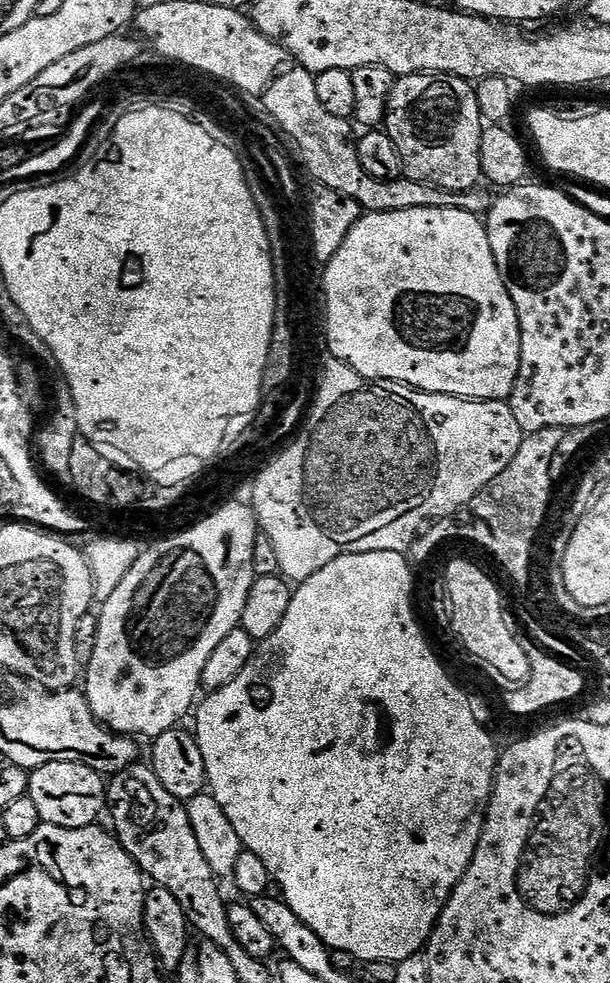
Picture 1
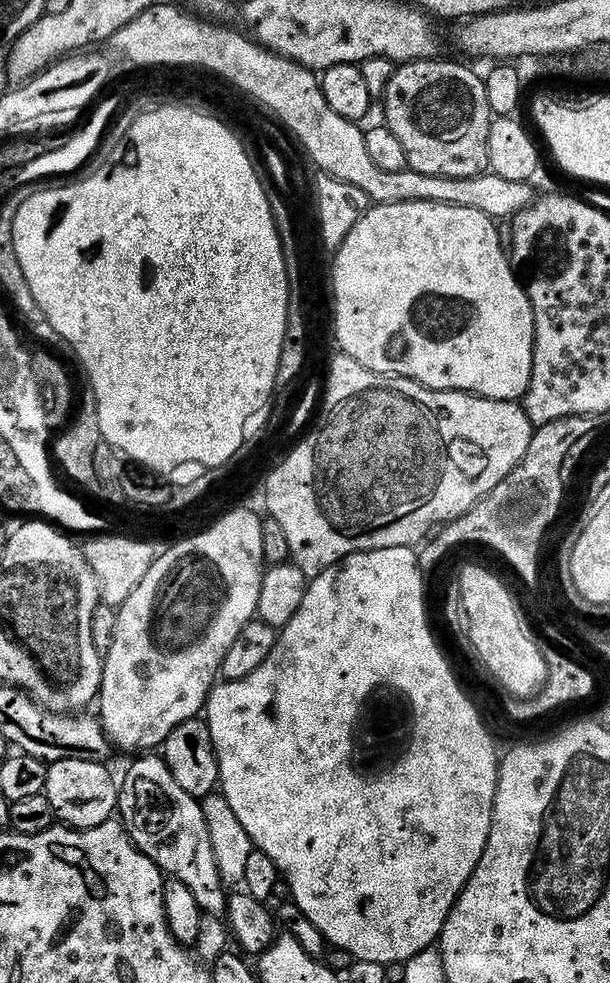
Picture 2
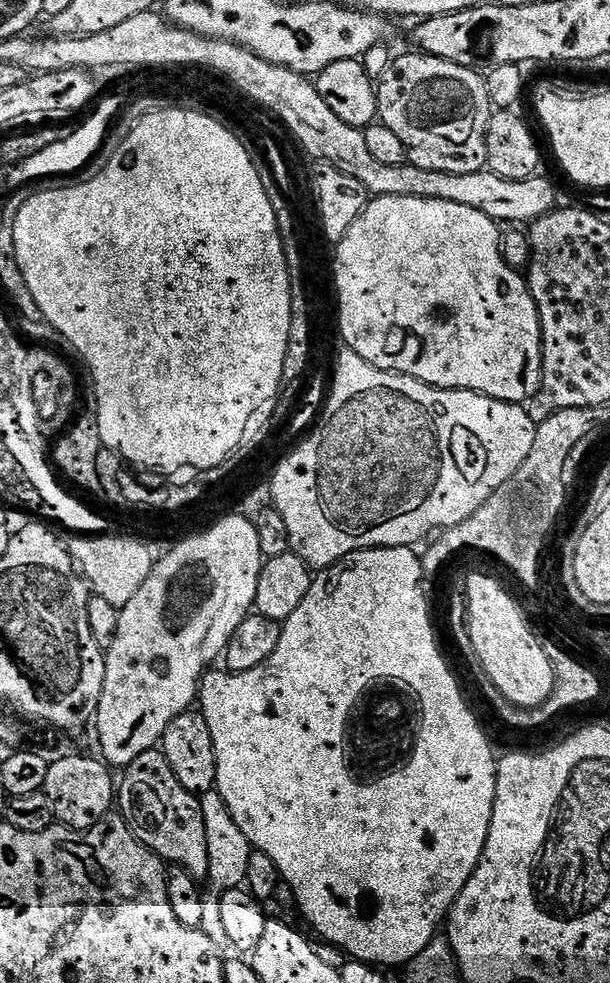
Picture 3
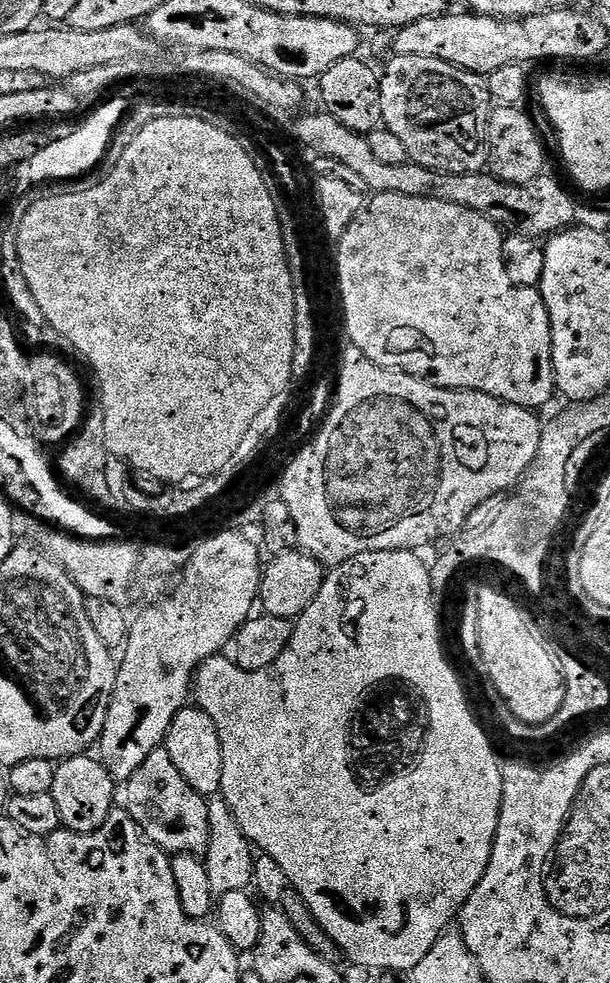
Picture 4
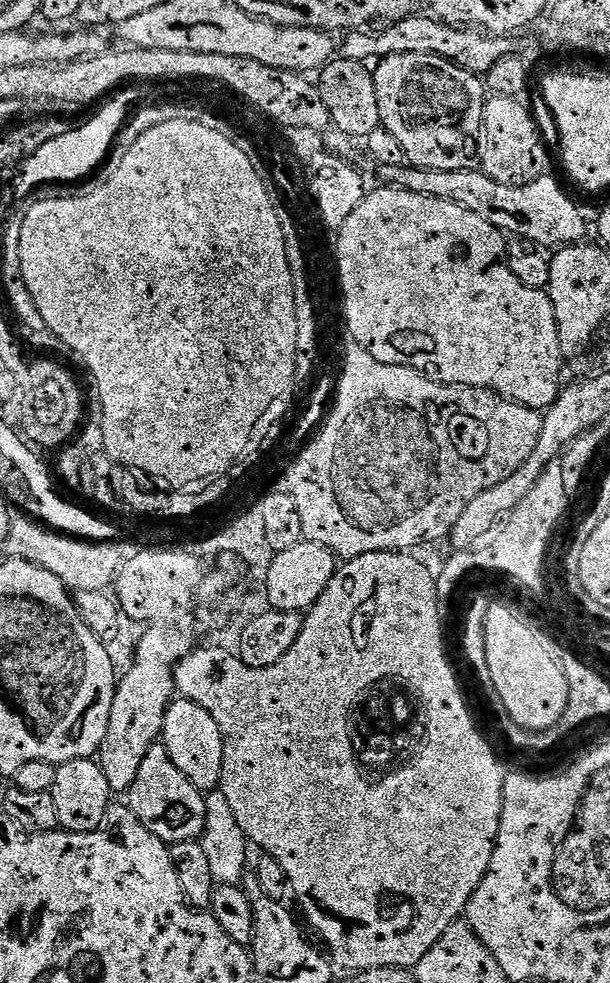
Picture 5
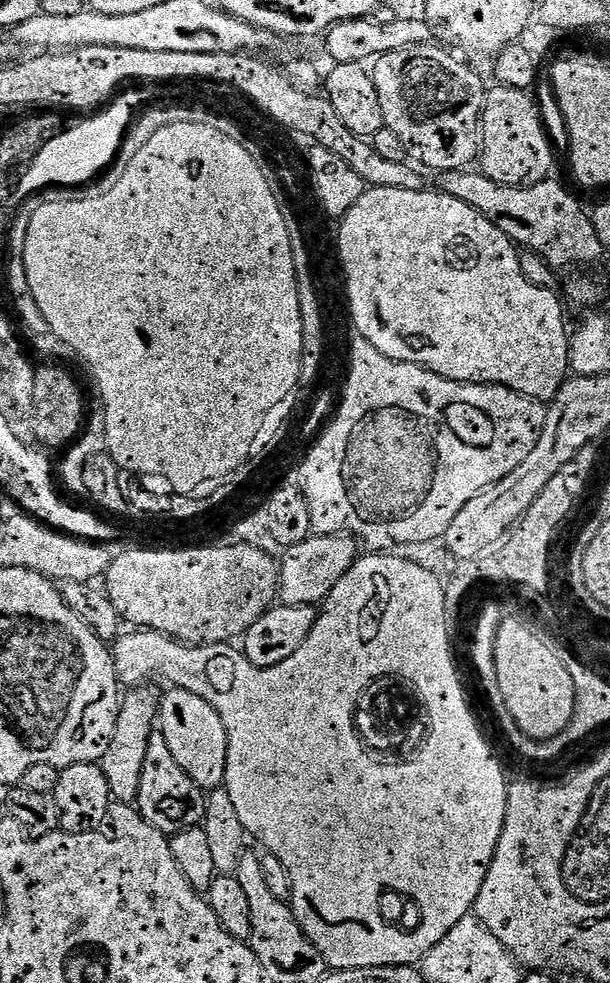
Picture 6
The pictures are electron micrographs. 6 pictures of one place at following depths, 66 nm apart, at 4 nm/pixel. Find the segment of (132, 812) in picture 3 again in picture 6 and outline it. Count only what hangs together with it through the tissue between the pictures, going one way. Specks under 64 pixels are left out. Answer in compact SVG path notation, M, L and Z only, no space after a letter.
M158 730L153 731L150 744L146 746L146 762L142 765L142 783L138 785L135 807L140 816L154 826L154 830L169 838L182 830L201 827L204 823L207 808L205 789L199 788L194 778L178 766L174 754L170 754L170 746L166 746L166 738Z

